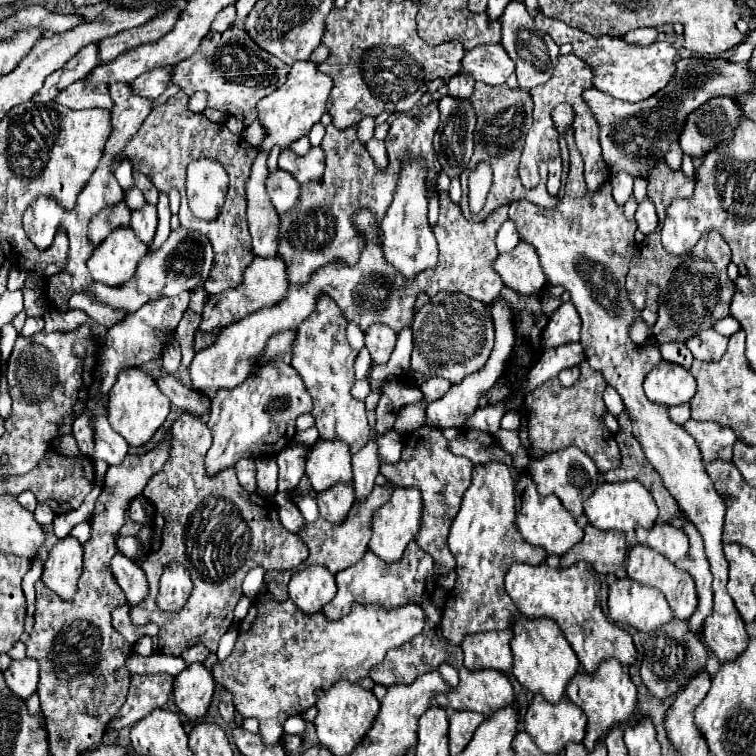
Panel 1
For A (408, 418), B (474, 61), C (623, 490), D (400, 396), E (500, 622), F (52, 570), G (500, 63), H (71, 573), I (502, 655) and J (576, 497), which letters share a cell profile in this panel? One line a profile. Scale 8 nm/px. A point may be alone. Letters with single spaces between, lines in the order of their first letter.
A
B G
C
D
E
F H
I
J

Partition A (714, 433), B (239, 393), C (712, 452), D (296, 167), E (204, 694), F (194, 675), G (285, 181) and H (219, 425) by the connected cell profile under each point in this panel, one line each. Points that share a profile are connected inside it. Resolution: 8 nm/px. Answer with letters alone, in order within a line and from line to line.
A C
B H
D
E F
G

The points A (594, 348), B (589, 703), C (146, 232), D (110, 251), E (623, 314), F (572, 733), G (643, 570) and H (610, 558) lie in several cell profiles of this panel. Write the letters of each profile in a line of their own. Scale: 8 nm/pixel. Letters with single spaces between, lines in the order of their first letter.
A E
B
C
D
F
G
H

